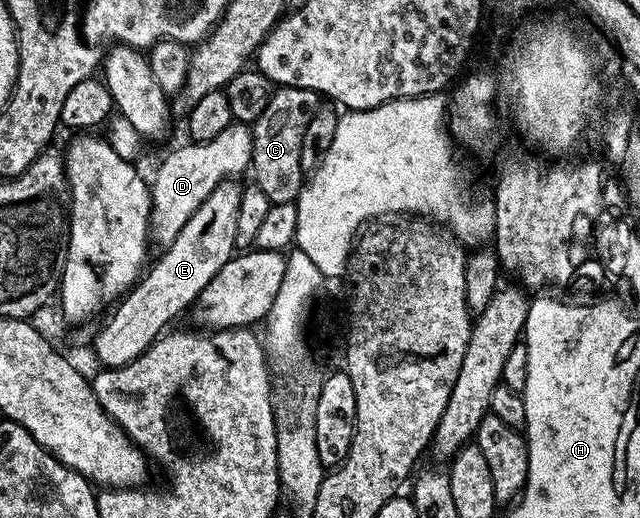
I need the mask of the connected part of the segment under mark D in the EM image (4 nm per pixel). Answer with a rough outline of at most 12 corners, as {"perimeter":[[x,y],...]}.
{"perimeter":[[251,126],[188,141],[149,182],[149,234],[177,240],[209,192],[251,165]]}

